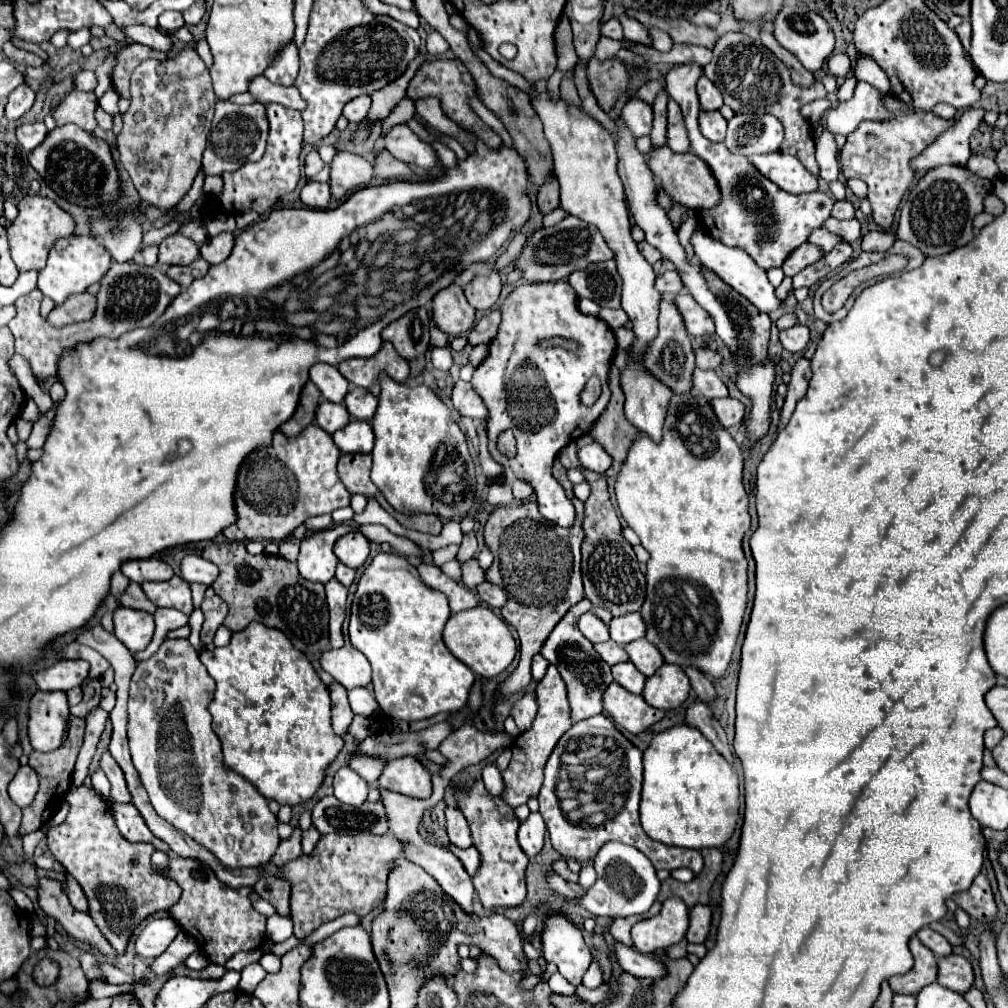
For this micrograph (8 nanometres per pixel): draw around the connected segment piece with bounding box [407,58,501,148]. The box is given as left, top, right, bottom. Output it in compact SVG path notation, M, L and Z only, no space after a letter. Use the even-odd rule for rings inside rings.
M439 58L439 60L429 60L423 64L423 68L419 68L419 72L415 74L415 78L411 80L409 88L407 88L407 98L417 102L421 98L427 98L427 96L439 96L441 98L441 108L447 116L451 116L451 120L455 124L459 124L461 128L465 130L471 130L475 132L489 148L499 148L501 146L501 136L489 128L471 108L469 100L473 96L477 96L477 86L469 74L469 70L465 68L465 64L459 60L459 58ZM431 62L437 62L437 64L431 64Z

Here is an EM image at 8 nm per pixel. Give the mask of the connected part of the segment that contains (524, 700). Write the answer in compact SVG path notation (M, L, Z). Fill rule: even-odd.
M527 692L523 694L511 708L511 716L515 720L515 724L519 726L521 732L529 730L533 720L535 720L535 714L537 714L537 698L535 698L535 692Z

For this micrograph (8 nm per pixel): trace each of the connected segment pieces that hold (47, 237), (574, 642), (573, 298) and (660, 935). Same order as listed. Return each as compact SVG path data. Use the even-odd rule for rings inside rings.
M27 196L19 204L19 216L13 220L13 226L7 230L9 234L9 246L11 246L11 258L17 264L19 272L25 270L41 270L47 260L47 252L51 244L59 238L73 236L73 218L63 212L53 200L41 198L41 196Z
M583 598L581 602L577 602L567 616L563 616L563 620L559 620L559 624L553 628L551 636L545 640L541 654L559 668L559 674L567 686L567 696L569 696L569 706L571 706L571 720L579 722L587 716L595 716L599 712L603 712L601 706L601 698L603 692L607 690L607 686L613 682L611 676L611 666L599 660L599 654L595 652L593 644L579 632L577 628L577 620L583 612L591 610L591 602L587 598Z
M567 282L521 284L503 300L501 324L495 338L489 342L489 356L475 368L471 380L489 410L487 434L491 456L515 478L535 488L539 512L559 526L571 526L575 522L575 508L553 478L551 464L561 448L571 442L571 436L577 440L587 434L591 424L595 424L605 410L611 396L607 376L615 348L613 330L601 318L587 316L579 310L579 296ZM557 336L575 342L577 352L561 346L543 346L545 340ZM523 364L533 364L541 378L515 378L515 368ZM591 376L601 380L603 390L593 406L583 406L579 394ZM505 430L515 434L515 458L507 458L497 450L497 438Z
M665 900L657 916L641 920L633 926L633 944L641 954L653 954L669 948L685 938L689 928L689 908L683 900Z

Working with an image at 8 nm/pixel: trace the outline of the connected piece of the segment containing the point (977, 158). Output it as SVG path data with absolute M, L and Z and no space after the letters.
M981 154L971 156L969 162L967 162L967 168L969 168L973 174L977 174L977 176L981 176L981 178L987 178L987 180L995 180L997 174L999 174L999 168L997 168L995 160L991 160L991 158L987 158L987 156L981 156Z

